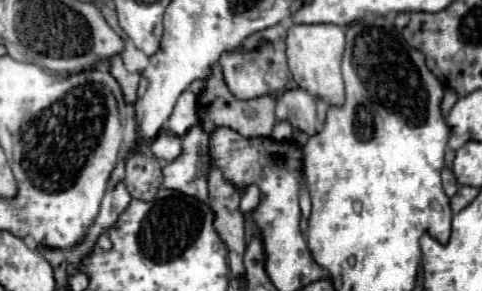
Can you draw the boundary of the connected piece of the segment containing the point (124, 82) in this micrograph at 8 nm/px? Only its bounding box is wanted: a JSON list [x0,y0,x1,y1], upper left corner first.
[110,55,140,105]

